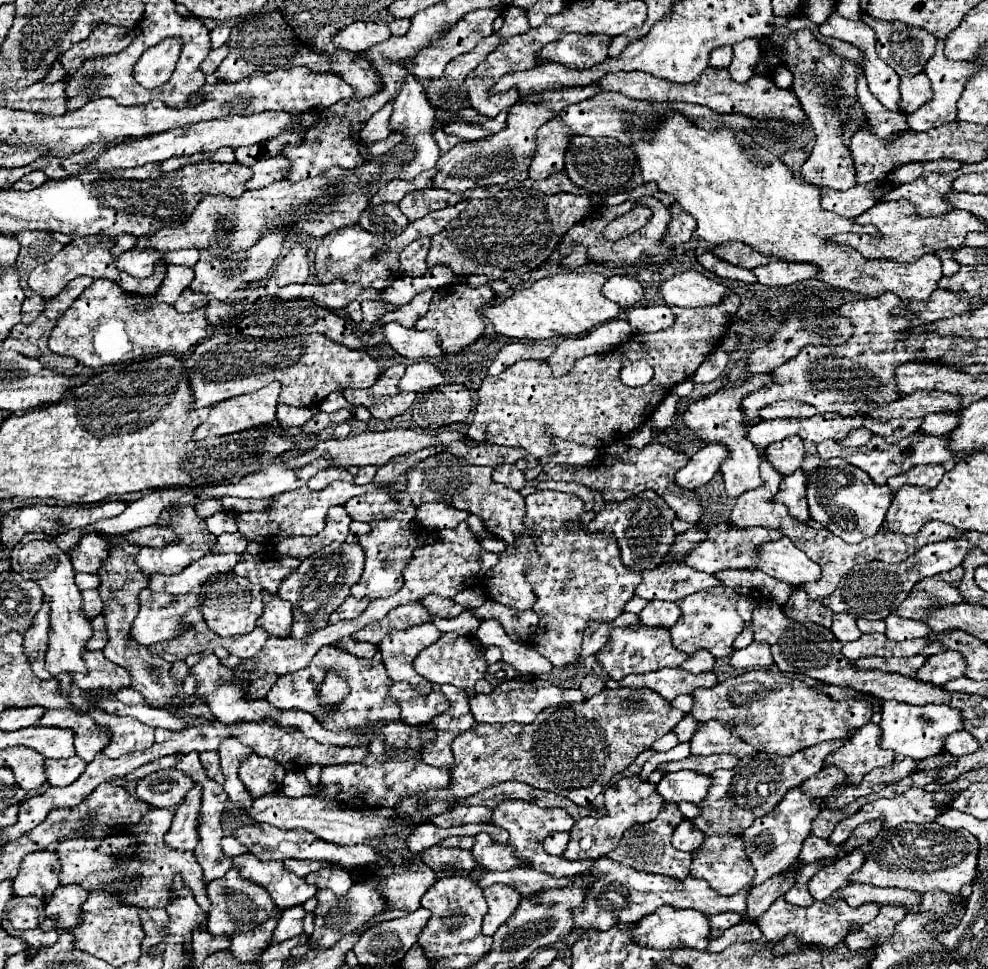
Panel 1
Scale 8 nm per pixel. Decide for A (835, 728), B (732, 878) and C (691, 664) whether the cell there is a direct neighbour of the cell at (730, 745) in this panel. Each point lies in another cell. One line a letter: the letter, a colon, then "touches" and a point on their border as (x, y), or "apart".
A: touches (732, 732)
B: apart
C: apart

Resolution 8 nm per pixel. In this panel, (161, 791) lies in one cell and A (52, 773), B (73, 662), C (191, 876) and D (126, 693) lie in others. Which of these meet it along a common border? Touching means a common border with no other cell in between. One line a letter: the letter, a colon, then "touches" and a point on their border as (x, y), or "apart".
A: apart
B: apart
C: touches (158, 807)
D: apart

